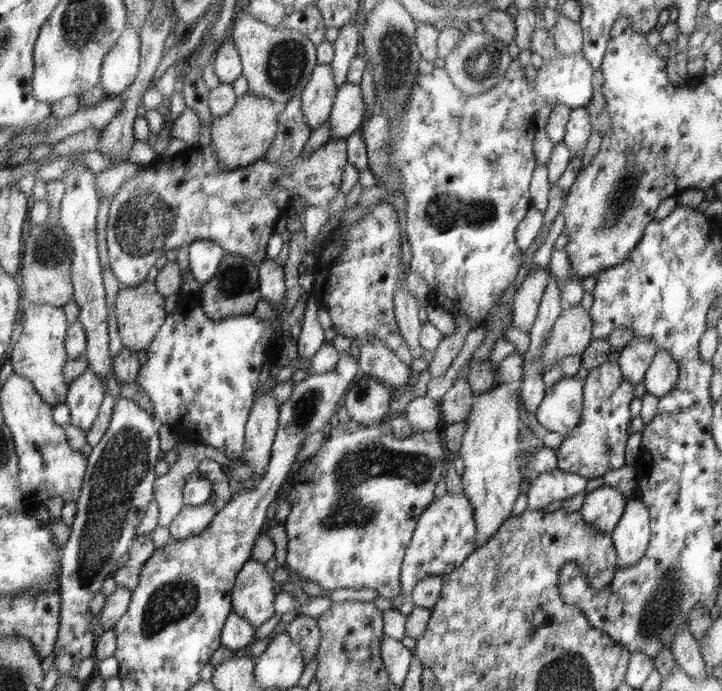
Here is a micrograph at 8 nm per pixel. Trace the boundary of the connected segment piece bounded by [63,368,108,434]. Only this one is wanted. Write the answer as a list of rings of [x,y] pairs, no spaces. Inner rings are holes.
[[[90,368],[77,380],[70,381],[68,397],[63,403],[70,408],[70,424],[86,434],[96,422],[107,393],[105,382],[101,382]]]

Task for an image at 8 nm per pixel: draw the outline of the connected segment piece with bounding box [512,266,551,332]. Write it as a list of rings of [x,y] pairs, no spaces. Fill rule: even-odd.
[[[548,266],[539,270],[534,267],[525,276],[512,300],[512,326],[530,332],[550,276]]]

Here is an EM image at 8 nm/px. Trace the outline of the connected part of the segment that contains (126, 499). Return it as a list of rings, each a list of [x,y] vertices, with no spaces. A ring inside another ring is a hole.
[[[130,398],[117,400],[110,425],[87,458],[80,497],[76,499],[76,519],[70,537],[61,548],[61,628],[54,665],[60,675],[69,675],[74,665],[91,656],[94,650],[92,612],[89,602],[100,592],[102,580],[110,574],[116,560],[132,548],[136,528],[152,500],[154,466],[160,452],[158,426],[161,423]]]

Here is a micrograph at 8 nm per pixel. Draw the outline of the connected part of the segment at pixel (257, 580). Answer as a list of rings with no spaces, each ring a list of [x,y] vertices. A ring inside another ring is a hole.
[[[254,559],[246,562],[233,588],[233,612],[252,626],[260,627],[274,616],[274,582],[264,563]]]

